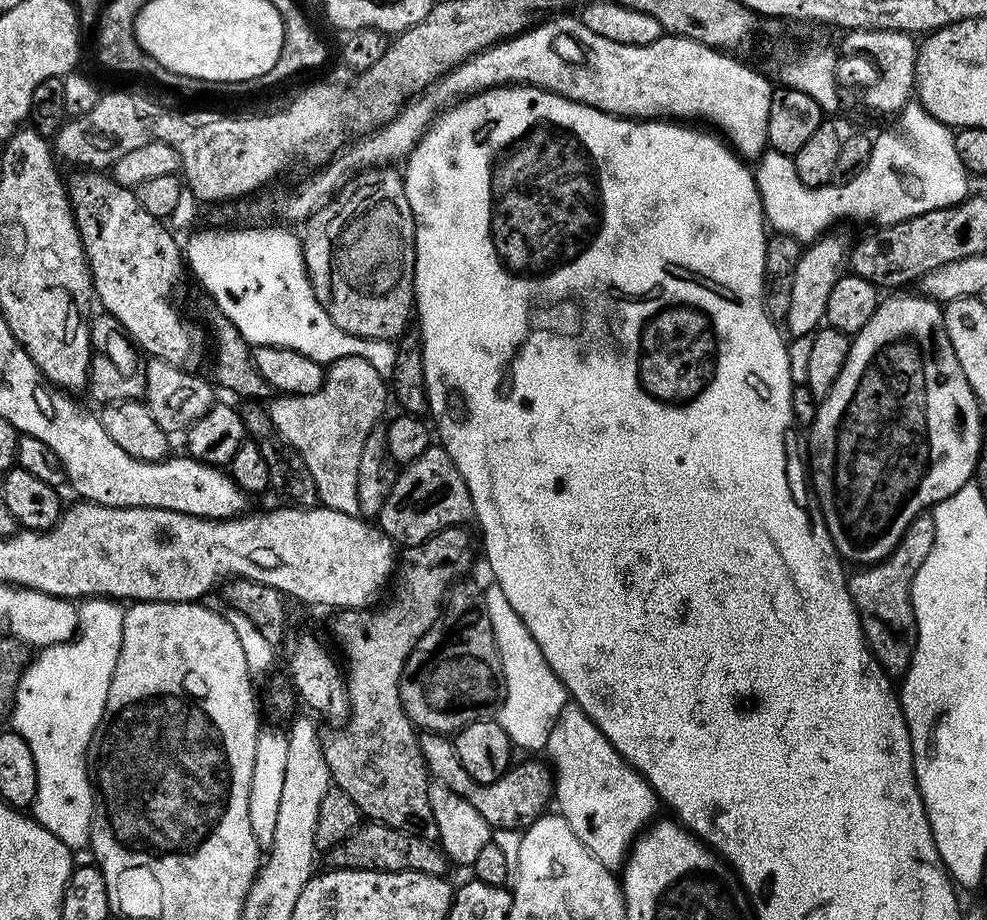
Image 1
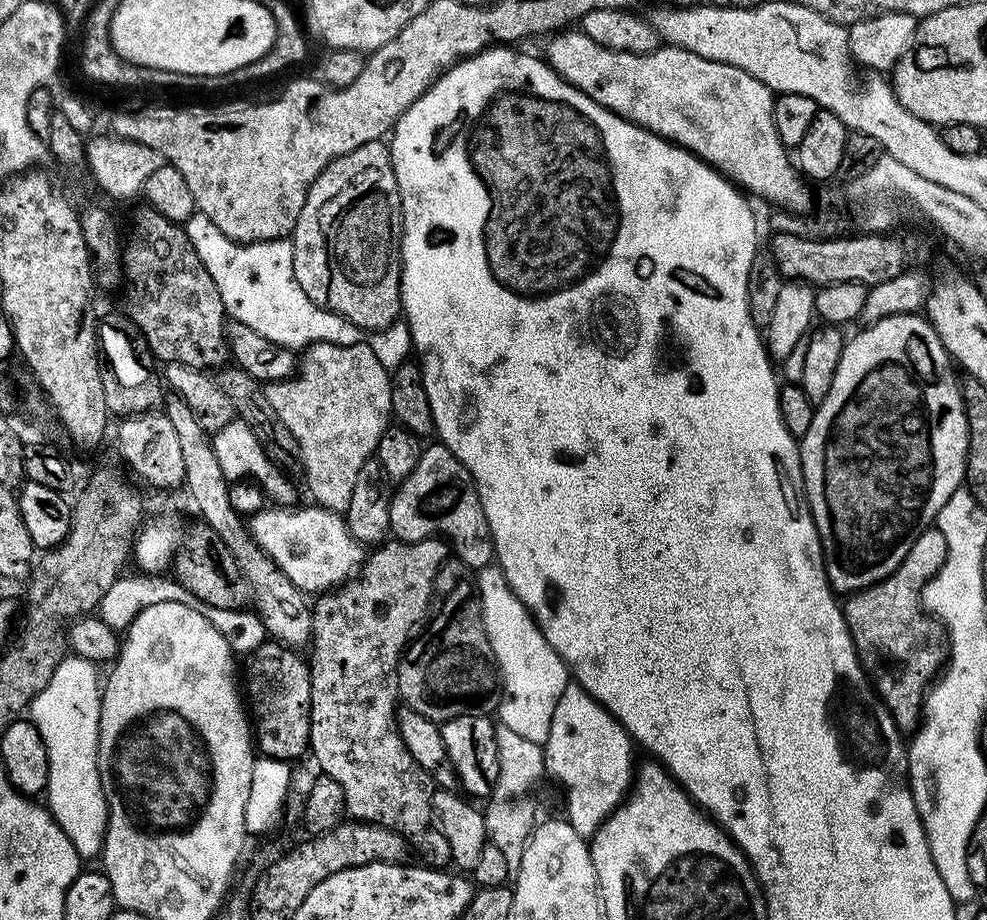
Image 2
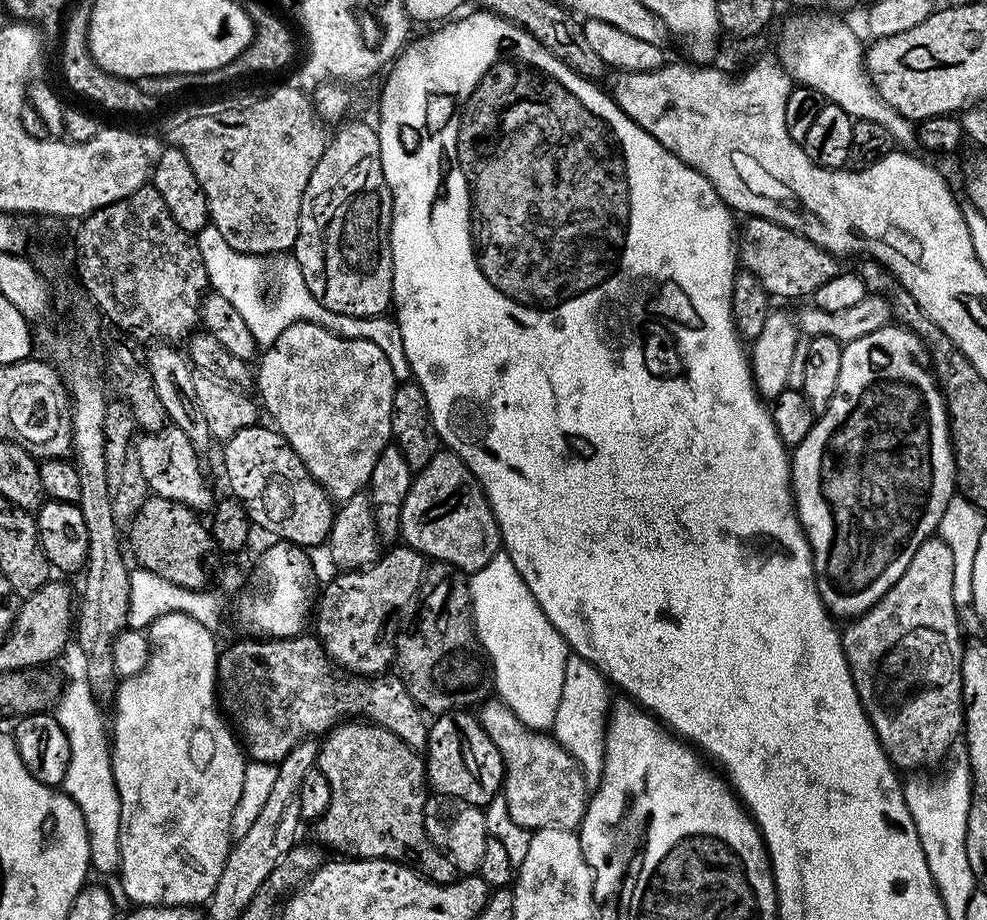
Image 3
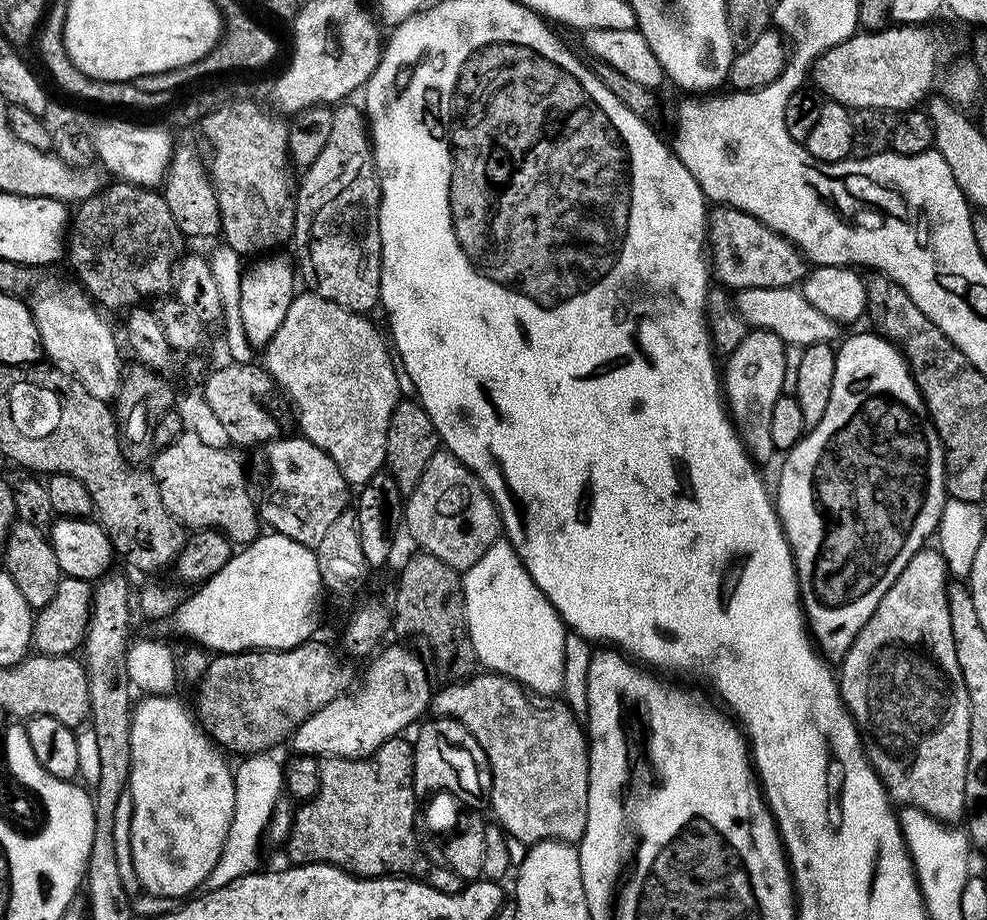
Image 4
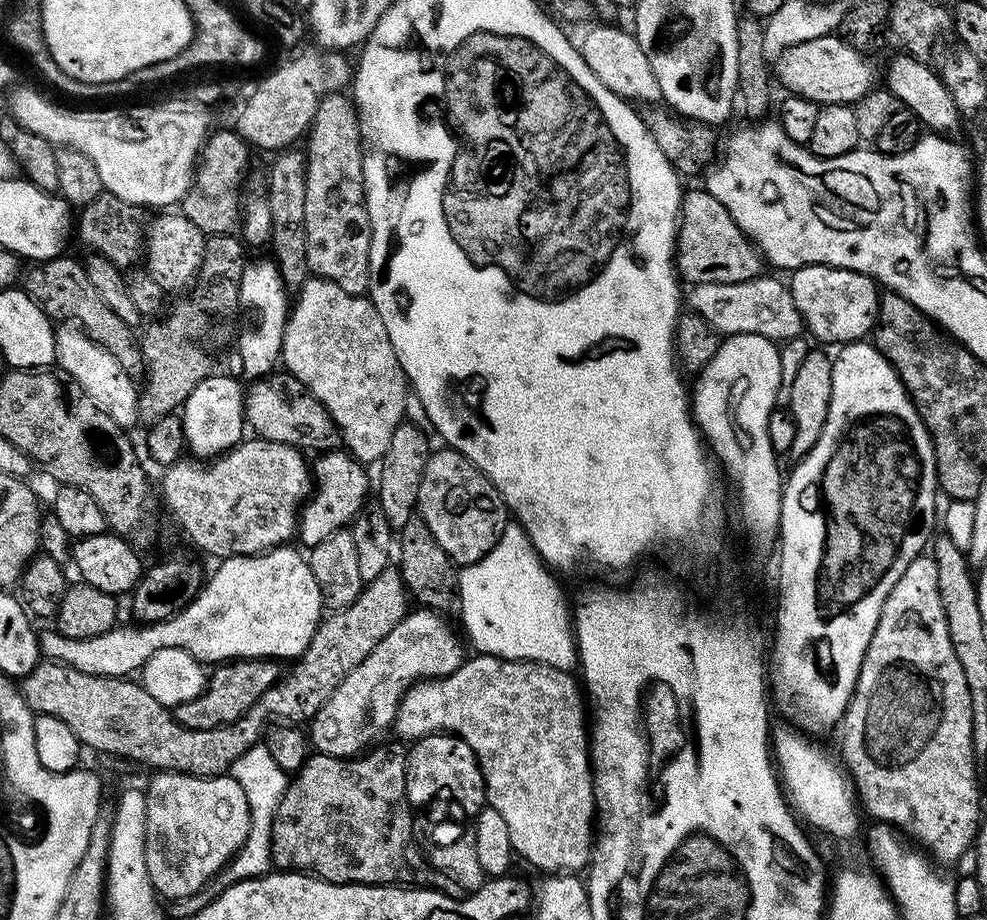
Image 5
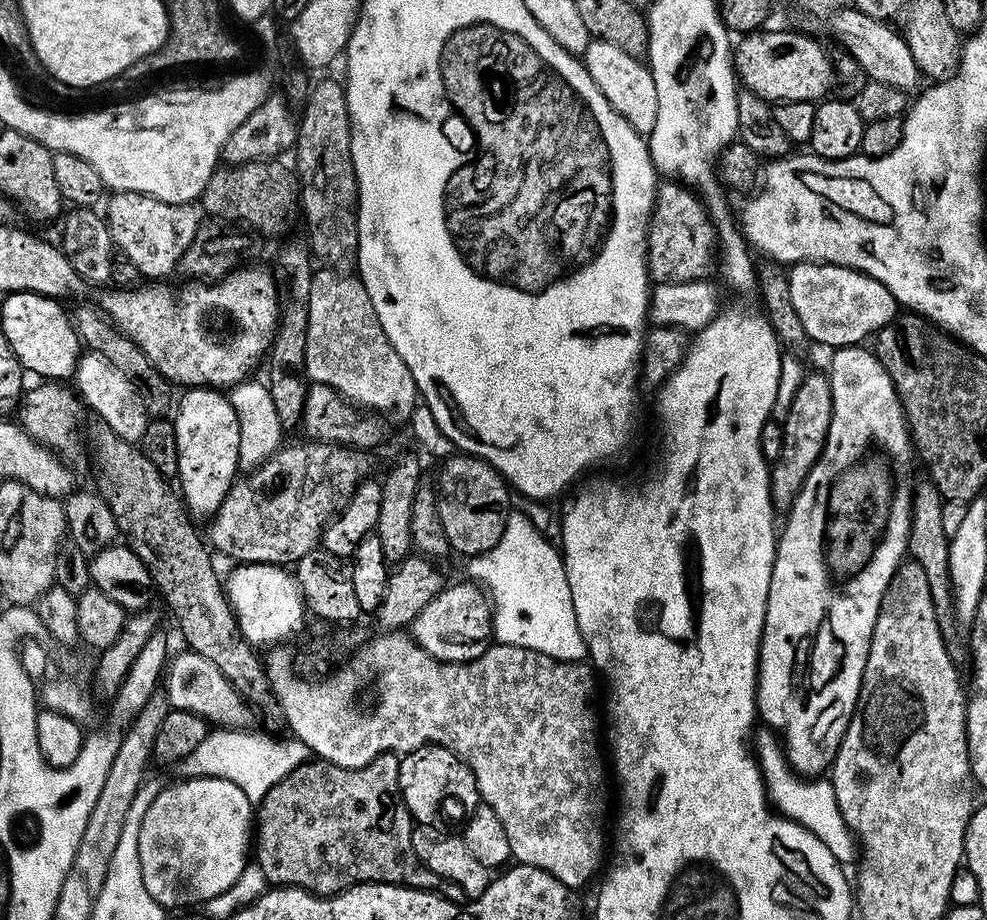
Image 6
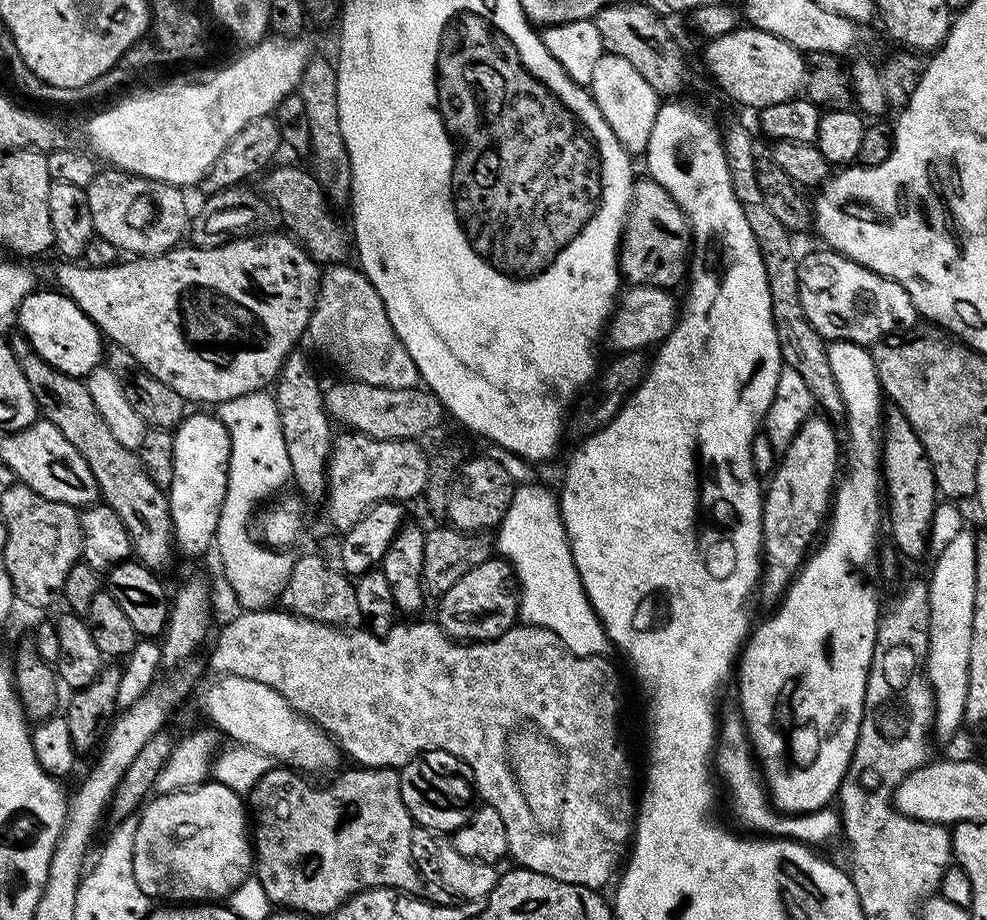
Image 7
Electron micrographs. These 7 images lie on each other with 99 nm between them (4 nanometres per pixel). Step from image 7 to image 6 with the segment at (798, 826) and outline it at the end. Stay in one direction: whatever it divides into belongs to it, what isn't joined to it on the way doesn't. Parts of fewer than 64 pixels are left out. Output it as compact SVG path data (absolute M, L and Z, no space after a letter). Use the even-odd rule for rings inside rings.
M759 725L753 731L752 748L764 774L769 805L781 816L796 821L810 830L841 865L846 866L853 859L854 862L858 856L858 844L846 826L841 811L838 810L837 796L834 794L831 781L826 778L803 778L795 773L787 761L787 753L778 735L768 725Z

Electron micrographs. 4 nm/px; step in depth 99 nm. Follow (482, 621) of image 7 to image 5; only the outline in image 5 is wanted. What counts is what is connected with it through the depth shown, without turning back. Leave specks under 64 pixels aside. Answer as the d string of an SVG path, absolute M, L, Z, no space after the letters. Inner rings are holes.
M423 606L409 611L408 615L402 618L402 622L398 622L398 626L394 626L394 630L390 630L390 634L386 634L386 638L382 638L382 642L378 642L378 646L374 646L370 654L366 654L363 662L354 666L354 670L350 670L346 678L342 678L338 690L330 694L330 698L310 721L310 727L312 727L310 744L316 752L345 758L355 758L361 755L369 745L381 739L379 736L387 728L389 731L393 727L396 709L400 707L400 699L413 684L425 678L449 676L464 664L466 659L464 646L455 630L440 616L443 615L439 611Z

